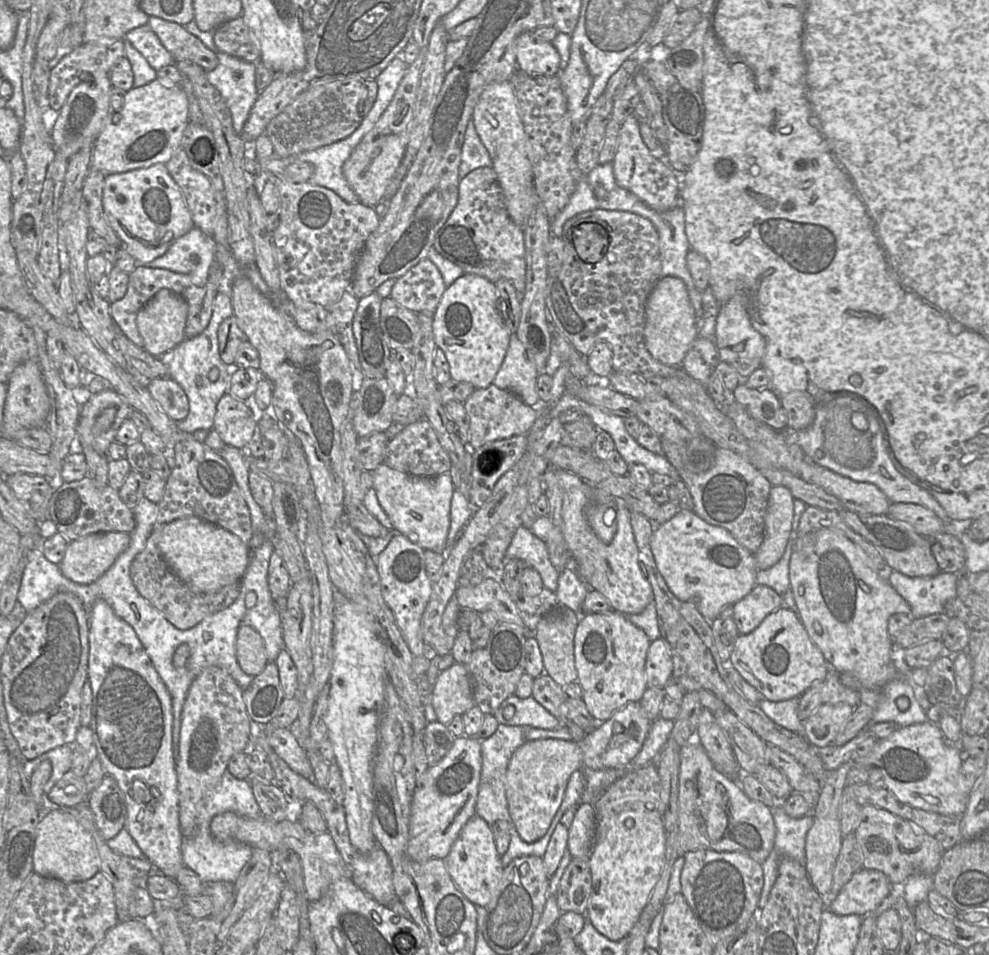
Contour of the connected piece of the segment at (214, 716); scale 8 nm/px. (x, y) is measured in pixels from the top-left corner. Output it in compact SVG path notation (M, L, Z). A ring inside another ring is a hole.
M208 667L195 677L187 692L180 715L179 743L176 752L179 821L182 838L193 838L198 831L209 831L214 816L234 812L246 818L261 816L259 806L247 779L237 779L228 770L230 758L251 744L251 720L247 714L243 690L219 667Z

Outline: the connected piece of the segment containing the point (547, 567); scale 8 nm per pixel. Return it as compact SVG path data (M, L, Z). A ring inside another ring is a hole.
M520 527L516 530L512 541L507 549L506 557L507 560L522 560L526 563L527 567L531 567L537 570L541 575L544 587L552 592L556 592L558 587L559 572L555 569L550 561L546 543L532 534L530 529Z

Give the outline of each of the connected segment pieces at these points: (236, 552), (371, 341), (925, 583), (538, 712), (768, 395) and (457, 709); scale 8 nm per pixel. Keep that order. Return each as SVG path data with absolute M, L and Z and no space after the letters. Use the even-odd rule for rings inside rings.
M195 516L167 524L158 547L169 568L197 593L214 592L238 583L247 570L252 553L250 546L235 534Z
M376 291L359 299L352 323L362 372L376 379L386 378L391 362L391 349L384 341L381 330L382 301Z
M892 571L888 582L910 606L912 619L943 613L946 603L957 597L957 574L953 573L908 577Z
M516 694L504 701L493 716L499 724L518 725L523 728L556 730L559 727L566 727L561 726L560 722L533 697L522 699ZM508 705L515 707L512 719L503 717L503 710Z
M743 381L733 391L733 395L754 419L777 431L788 427L786 412L772 388L752 389Z
M456 663L440 672L432 687L430 699L437 721L444 725L476 706L466 666Z

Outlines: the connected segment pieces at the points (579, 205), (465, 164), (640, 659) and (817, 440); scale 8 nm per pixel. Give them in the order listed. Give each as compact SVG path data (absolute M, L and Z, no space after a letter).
M582 177L566 206L551 220L550 229L552 237L561 237L563 226L570 218L596 208L597 201L594 193L584 177Z
M470 121L466 128L462 146L459 178L464 178L468 173L477 168L491 168L491 165L489 153L481 142L473 122Z
M614 611L610 614L584 613L582 615L574 638L575 666L578 671L578 682L583 689L582 700L595 719L604 722L627 704L640 702L648 687L645 663L649 645L650 640L646 633L632 624L623 613Z
M840 394L828 402L817 404L813 422L807 428L796 432L796 442L811 462L853 480L875 484L891 503L914 503L932 510L945 521L945 532L958 537L959 531L964 529L964 524L950 519L927 490L896 467L877 412L859 397Z

